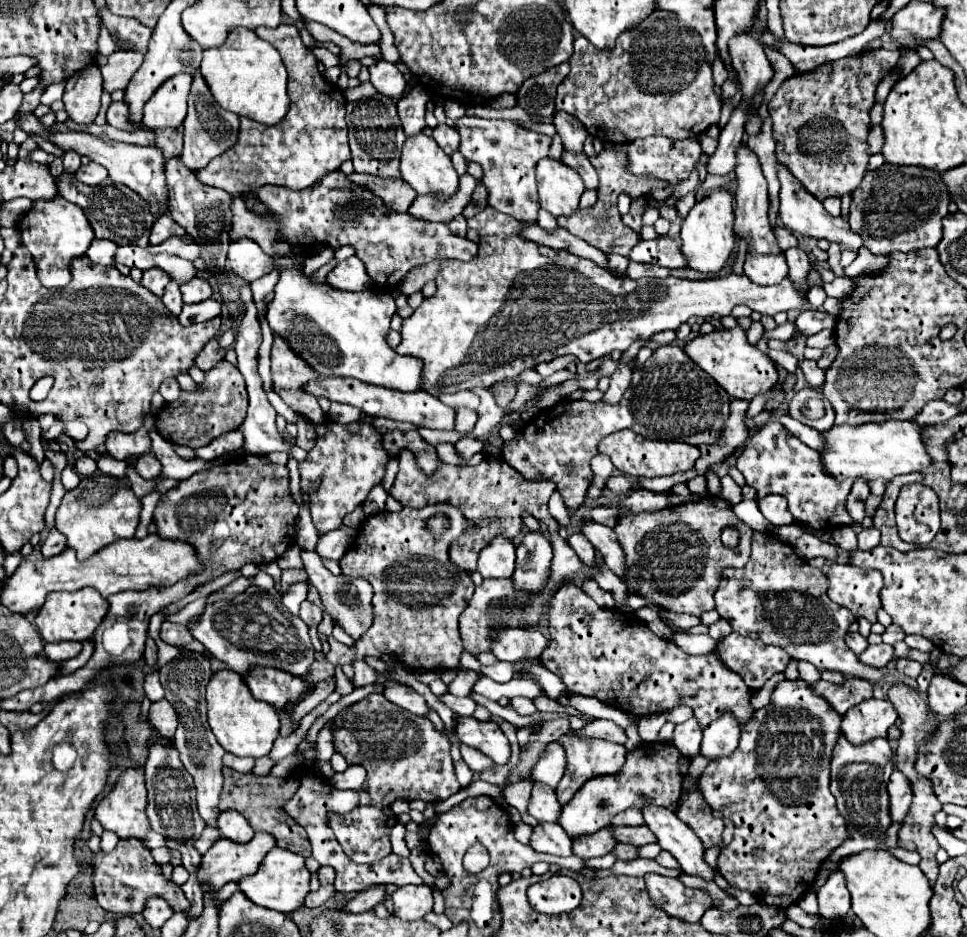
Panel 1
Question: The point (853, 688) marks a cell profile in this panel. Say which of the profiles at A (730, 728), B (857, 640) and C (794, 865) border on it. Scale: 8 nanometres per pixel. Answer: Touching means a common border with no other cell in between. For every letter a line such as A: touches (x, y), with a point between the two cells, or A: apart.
A: apart
B: apart
C: touches (825, 700)

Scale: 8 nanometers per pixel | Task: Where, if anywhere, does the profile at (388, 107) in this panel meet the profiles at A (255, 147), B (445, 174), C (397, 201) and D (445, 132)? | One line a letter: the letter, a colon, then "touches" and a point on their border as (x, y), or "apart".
A: touches (347, 130)
B: touches (400, 158)
C: touches (377, 175)
D: apart

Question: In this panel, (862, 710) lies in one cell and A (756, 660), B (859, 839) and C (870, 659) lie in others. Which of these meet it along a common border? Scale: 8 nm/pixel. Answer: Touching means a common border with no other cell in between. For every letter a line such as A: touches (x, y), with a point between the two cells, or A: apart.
A: apart
B: touches (862, 742)
C: apart

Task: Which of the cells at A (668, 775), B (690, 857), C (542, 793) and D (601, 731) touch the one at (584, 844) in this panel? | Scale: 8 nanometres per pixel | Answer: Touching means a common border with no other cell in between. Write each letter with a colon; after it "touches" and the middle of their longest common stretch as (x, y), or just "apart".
A: touches (591, 833)
B: apart
C: apart
D: apart

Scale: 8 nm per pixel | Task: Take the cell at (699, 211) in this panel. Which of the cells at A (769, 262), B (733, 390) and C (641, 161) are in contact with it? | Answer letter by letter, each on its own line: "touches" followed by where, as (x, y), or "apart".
A: touches (734, 214)
B: apart
C: apart

